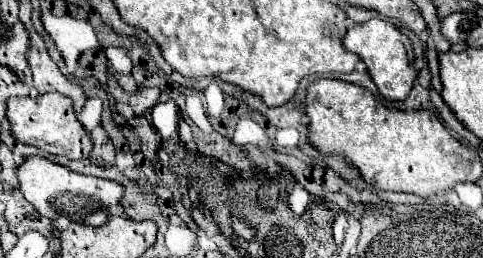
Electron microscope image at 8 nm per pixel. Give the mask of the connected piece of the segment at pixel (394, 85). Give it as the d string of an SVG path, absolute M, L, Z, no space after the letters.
M369 20L363 24L349 26L343 40L343 48L355 52L367 66L367 74L375 82L377 90L387 100L405 100L411 92L411 86L417 78L417 70L413 68L413 48L405 34L401 34L391 22L387 20Z

